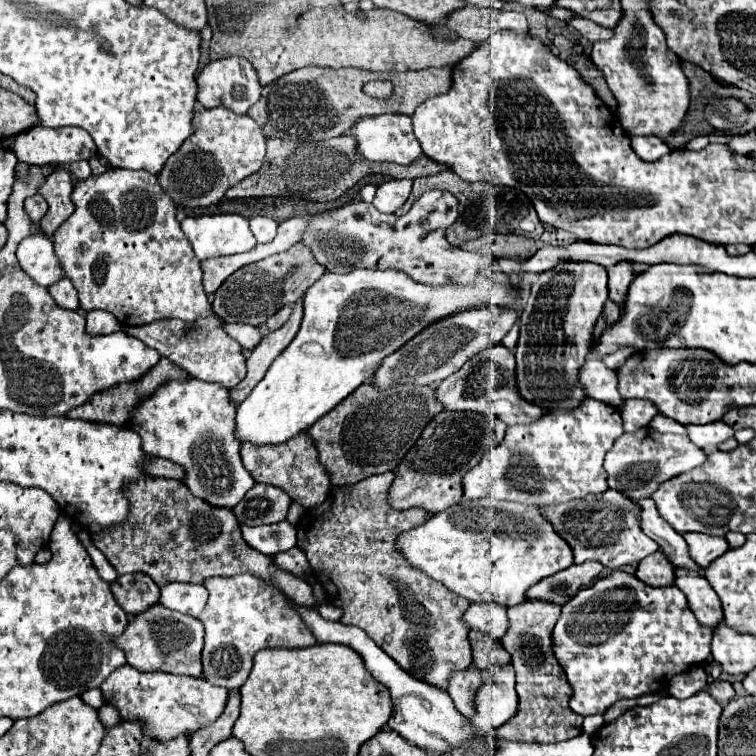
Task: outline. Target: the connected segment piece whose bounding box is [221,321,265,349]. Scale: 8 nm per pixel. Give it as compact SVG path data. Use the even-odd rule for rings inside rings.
M221 321L221 323L223 323L223 329L227 331L227 335L235 337L237 343L241 343L245 349L255 349L265 335L263 329L253 327L253 325L241 325L241 323L231 325L231 323L225 323L225 321Z

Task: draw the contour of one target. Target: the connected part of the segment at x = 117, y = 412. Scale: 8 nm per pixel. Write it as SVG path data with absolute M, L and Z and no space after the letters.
M161 357L161 361L159 361L151 371L147 371L139 381L135 381L135 383L121 383L121 385L117 385L117 387L111 387L111 389L107 389L107 391L101 391L101 393L93 395L85 405L71 409L71 411L67 413L67 417L73 417L73 419L87 419L87 421L99 421L99 423L111 423L111 425L125 425L125 423L131 419L133 409L135 409L141 401L149 399L149 395L153 395L163 383L173 381L173 379L191 379L191 375L189 375L185 369L181 369L179 365L171 363L167 357Z

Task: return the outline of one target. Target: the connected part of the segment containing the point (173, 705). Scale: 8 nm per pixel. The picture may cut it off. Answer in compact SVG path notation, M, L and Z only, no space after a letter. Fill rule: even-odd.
M121 665L115 669L103 681L101 693L105 703L119 709L123 721L143 723L143 735L161 743L167 743L181 733L191 735L205 725L211 725L219 719L229 699L229 691L225 687L211 685L201 677L173 675L165 671L143 673L131 665Z

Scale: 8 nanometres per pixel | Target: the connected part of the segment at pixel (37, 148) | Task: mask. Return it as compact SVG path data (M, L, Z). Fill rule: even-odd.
M33 127L31 131L19 133L13 151L19 161L31 165L47 165L47 163L69 165L73 161L89 159L97 153L91 135L81 127L59 127L59 129Z

